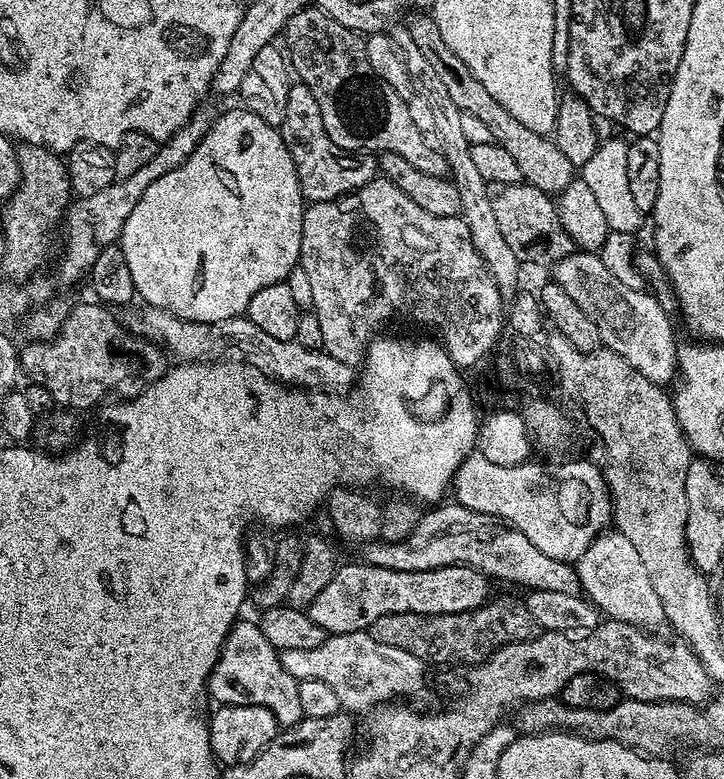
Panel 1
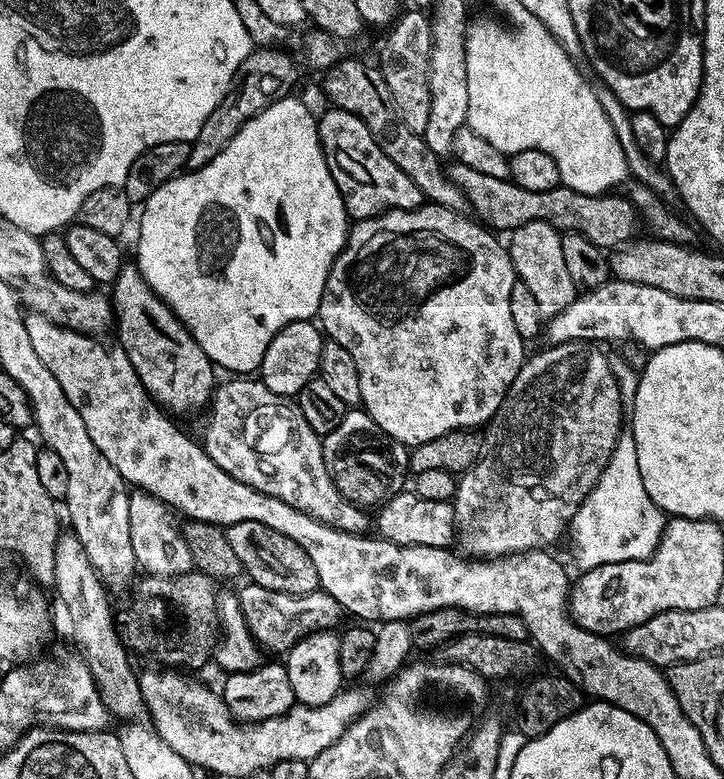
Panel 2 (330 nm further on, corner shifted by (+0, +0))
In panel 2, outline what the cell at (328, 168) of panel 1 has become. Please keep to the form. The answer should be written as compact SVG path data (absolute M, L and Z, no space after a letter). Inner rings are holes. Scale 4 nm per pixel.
M335 106L329 107L329 109L329 112L324 117L321 115L318 120L320 145L324 151L326 166L342 194L344 209L348 211L348 215L353 221L368 220L371 216L380 216L382 213L390 212L394 208L410 210L425 203L426 199L422 190L382 152L376 137L370 134L368 127L359 118Z

